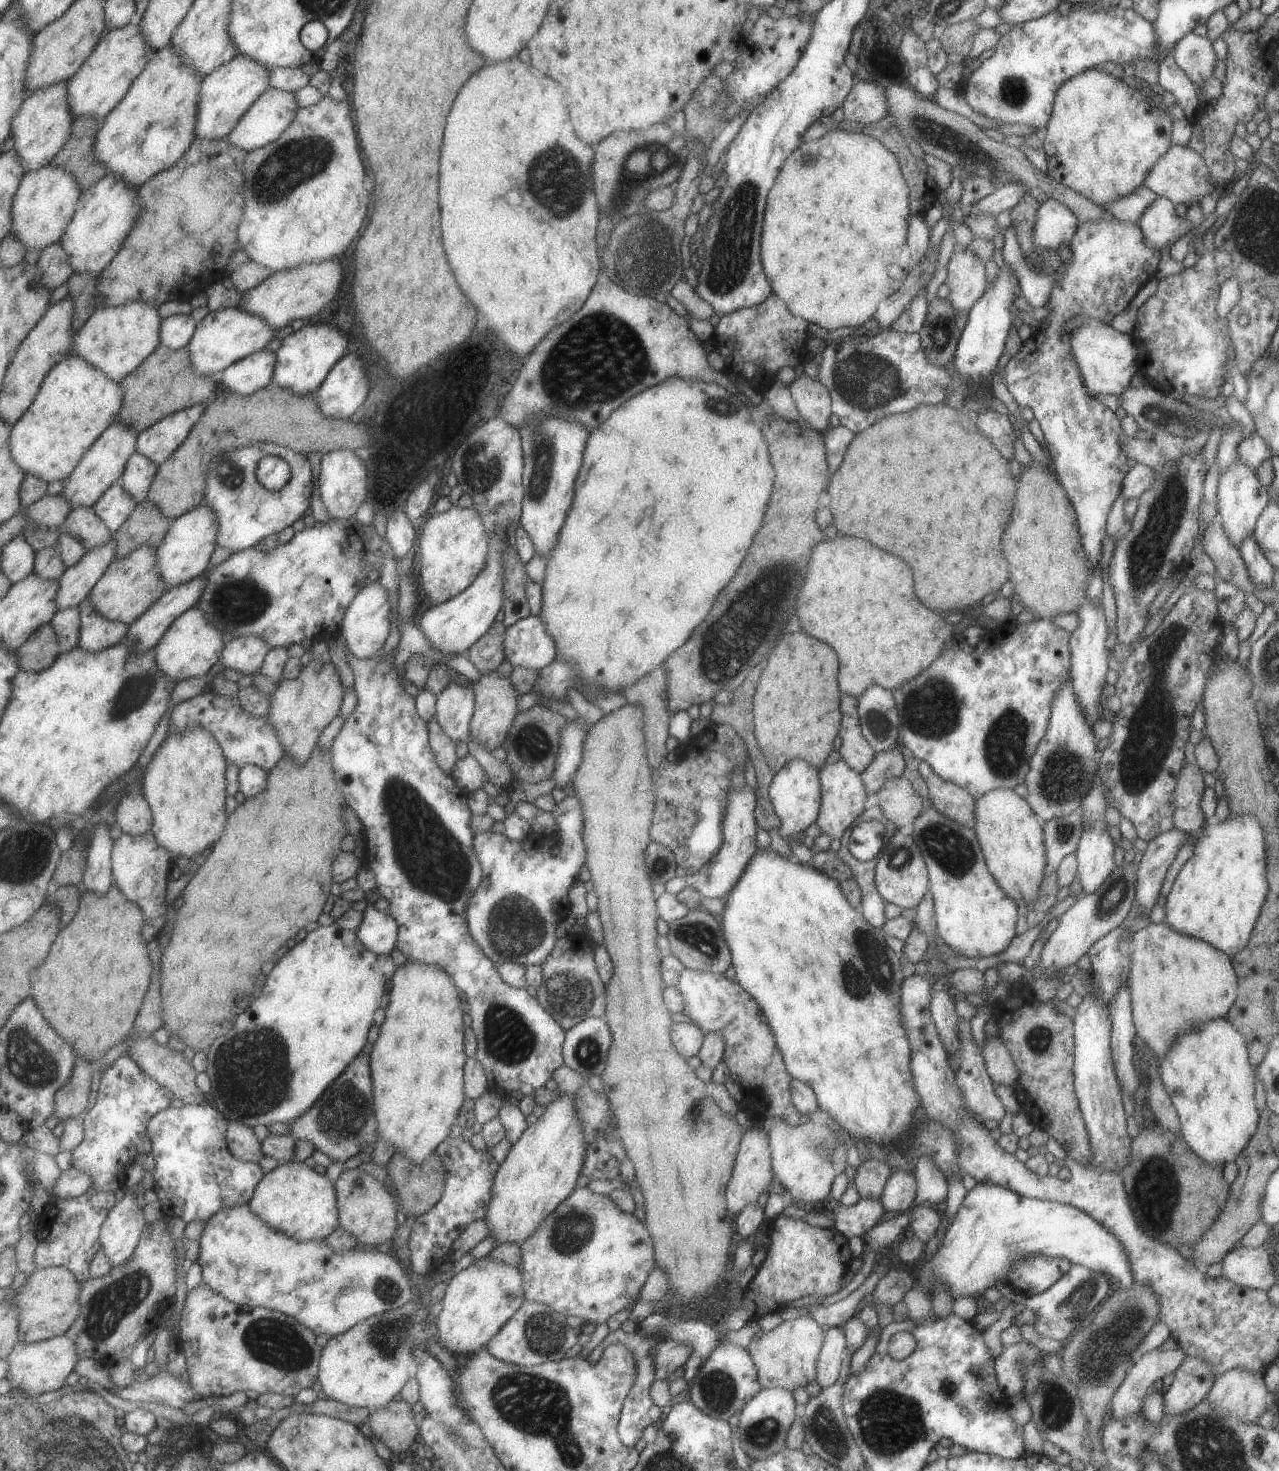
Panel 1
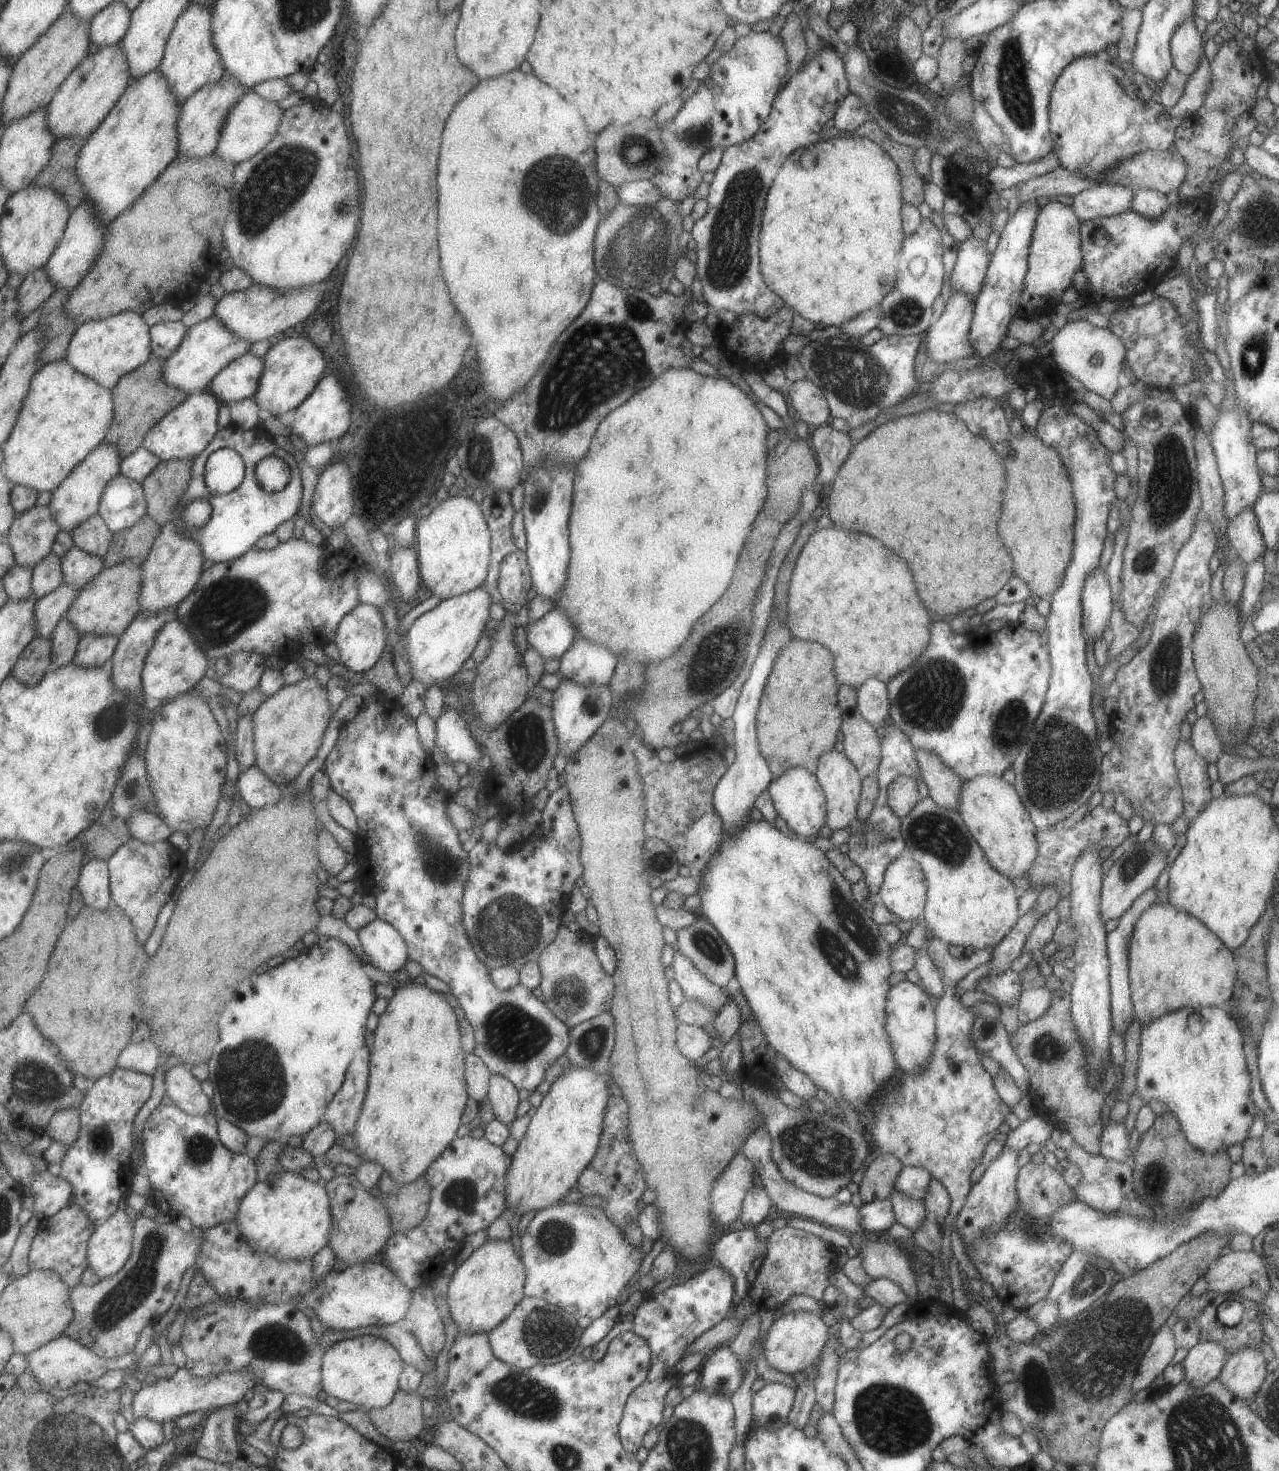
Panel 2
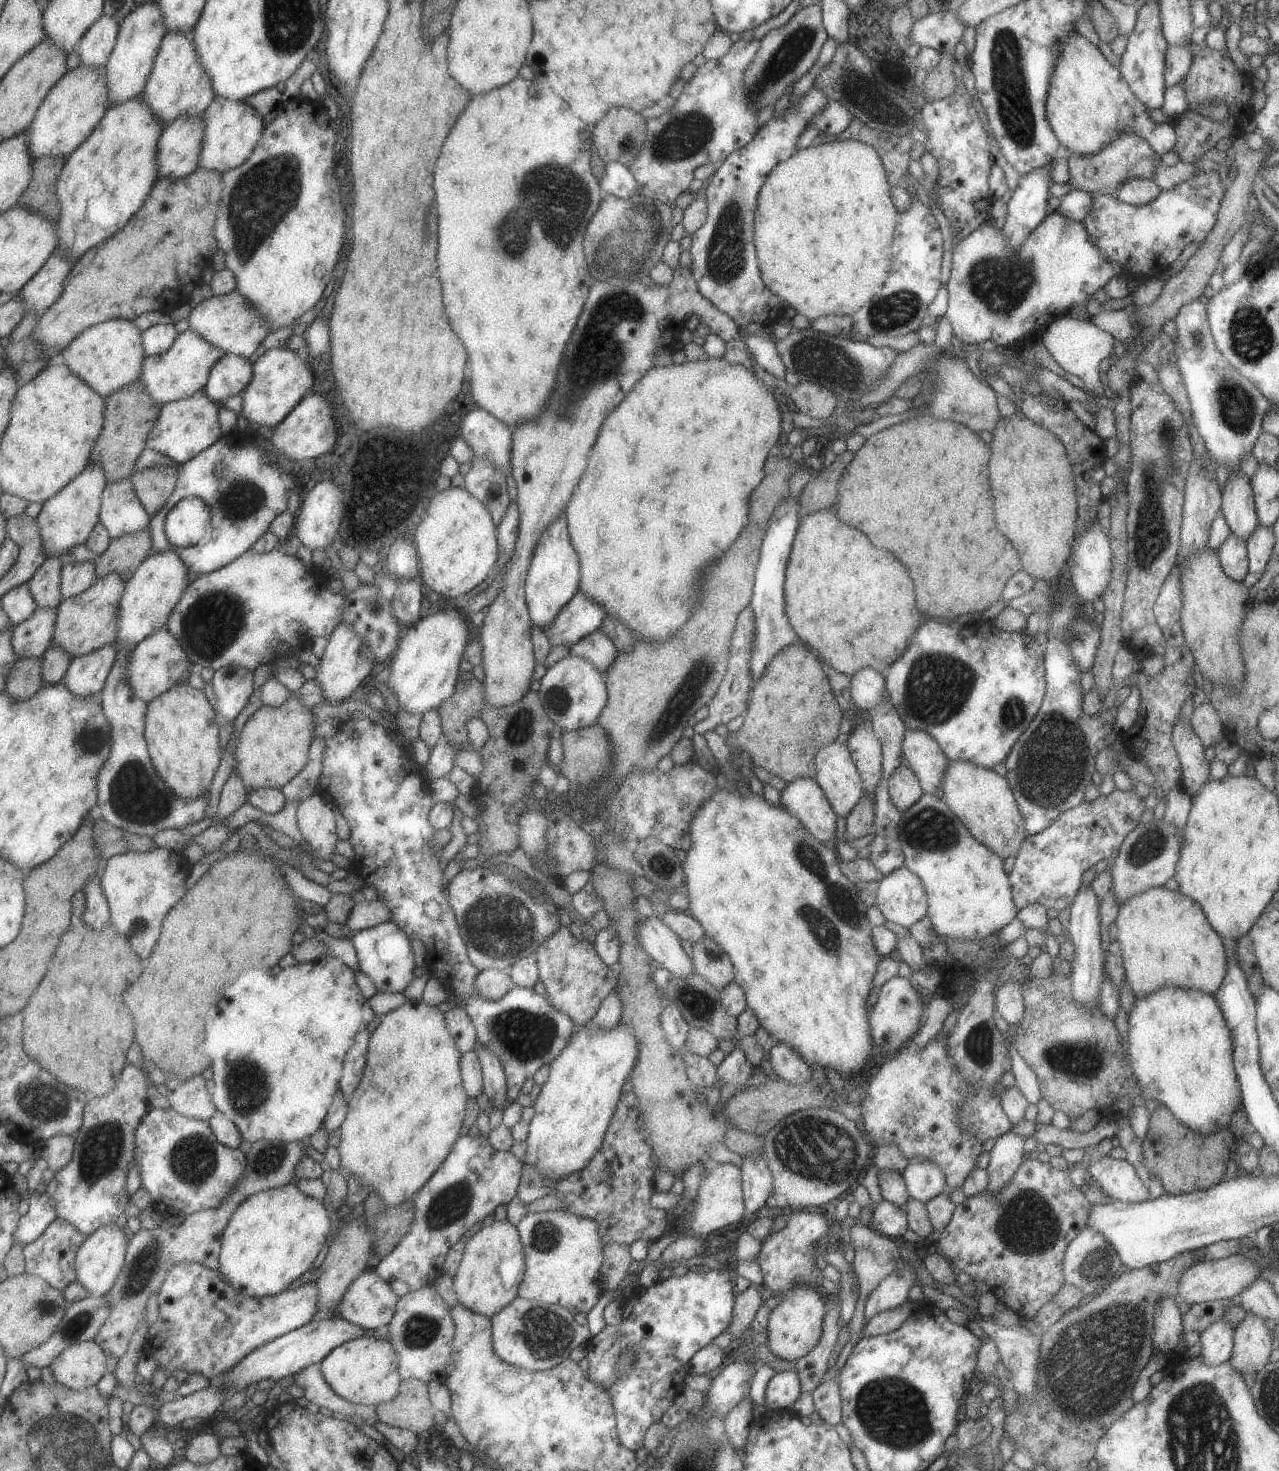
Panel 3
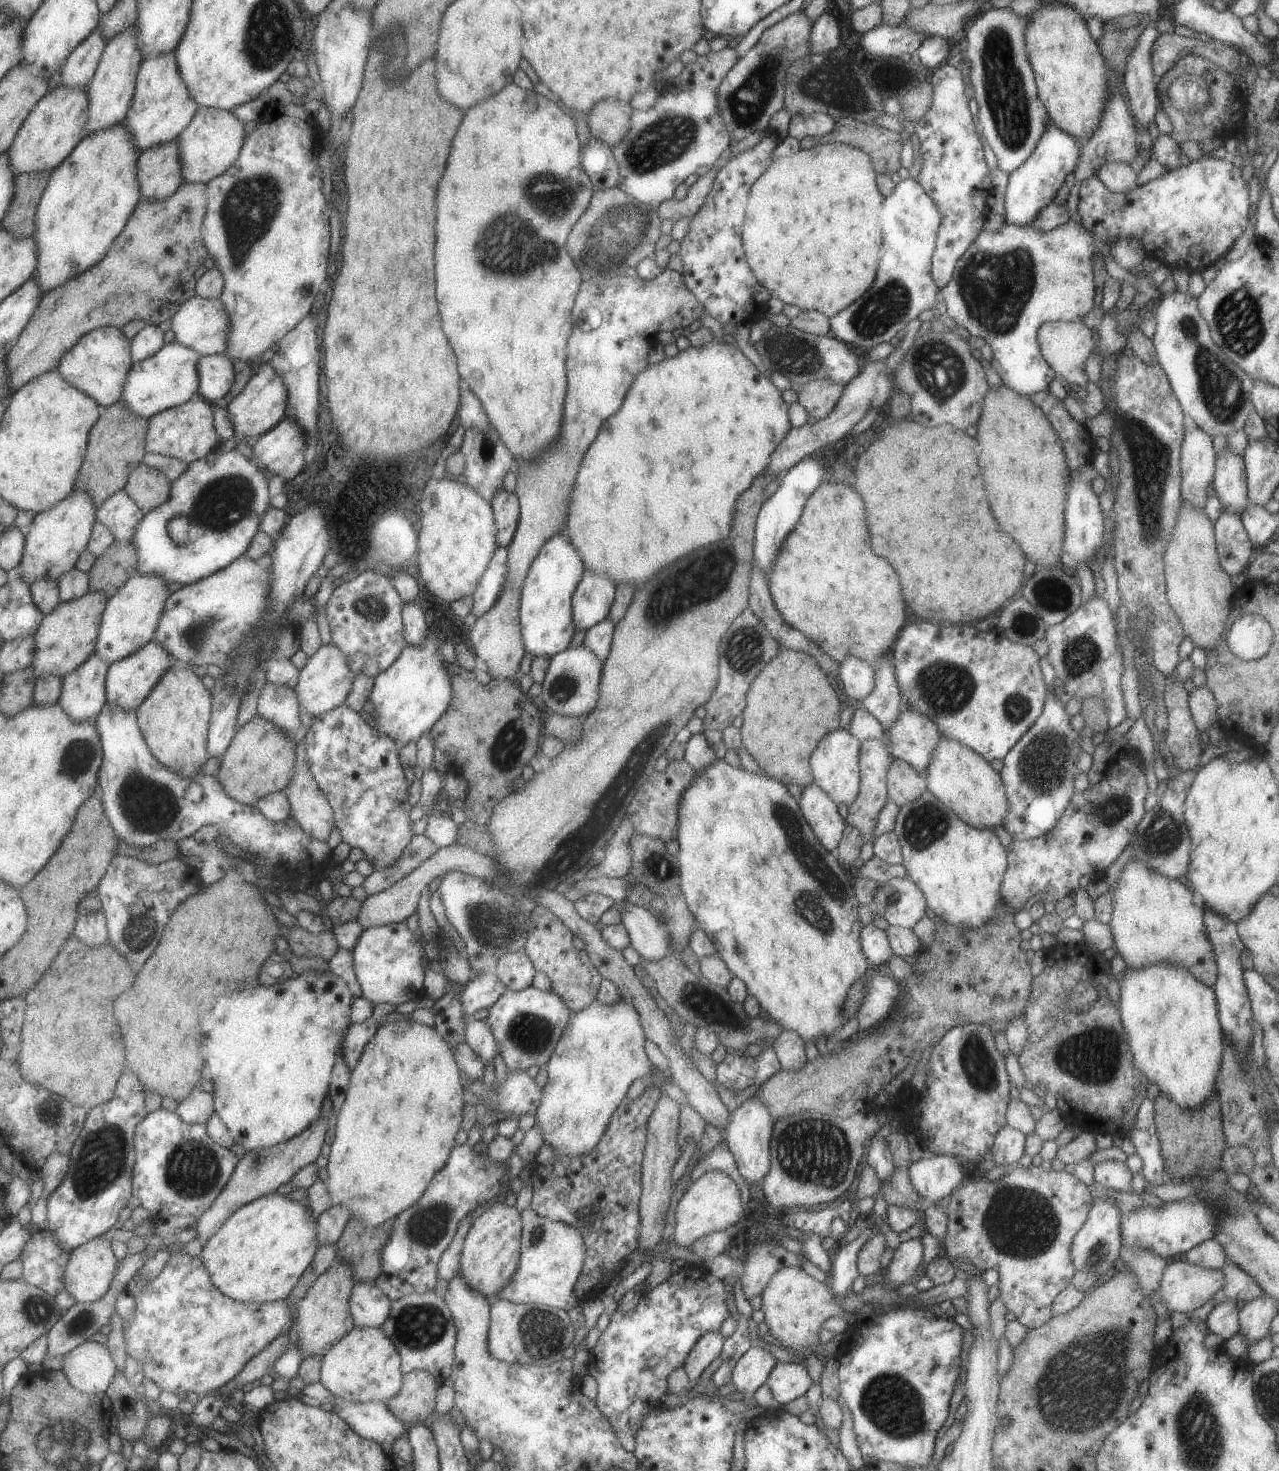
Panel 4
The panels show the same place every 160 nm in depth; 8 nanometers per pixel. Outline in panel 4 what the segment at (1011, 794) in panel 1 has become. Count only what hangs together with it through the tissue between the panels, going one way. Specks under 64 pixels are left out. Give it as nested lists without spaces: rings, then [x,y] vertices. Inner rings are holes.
[[[940,737],[927,766],[926,789],[965,825],[976,829],[1002,826],[1008,811],[1005,789],[989,761],[960,742]]]

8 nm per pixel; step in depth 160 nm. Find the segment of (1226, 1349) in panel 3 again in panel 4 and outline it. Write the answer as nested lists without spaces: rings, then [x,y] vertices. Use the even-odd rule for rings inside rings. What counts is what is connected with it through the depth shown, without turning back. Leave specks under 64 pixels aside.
[[[1221,1297],[1219,1304],[1211,1309],[1204,1321],[1208,1332],[1221,1337],[1224,1342],[1239,1330],[1239,1309],[1236,1308],[1235,1303],[1233,1300]]]

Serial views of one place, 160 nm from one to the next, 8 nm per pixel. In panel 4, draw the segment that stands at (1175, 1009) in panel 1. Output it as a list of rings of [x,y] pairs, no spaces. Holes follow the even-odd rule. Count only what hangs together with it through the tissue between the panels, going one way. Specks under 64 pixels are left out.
[[[1134,859],[1127,861],[1114,887],[1109,926],[1115,948],[1128,968],[1163,961],[1182,965],[1205,986],[1215,984],[1213,947],[1206,934],[1202,908],[1191,890],[1177,879],[1162,877]]]

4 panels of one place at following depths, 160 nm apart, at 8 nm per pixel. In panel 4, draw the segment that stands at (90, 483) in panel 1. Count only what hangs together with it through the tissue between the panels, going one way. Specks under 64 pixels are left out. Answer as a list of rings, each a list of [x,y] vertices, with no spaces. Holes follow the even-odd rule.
[[[75,489],[51,510],[40,512],[26,535],[24,560],[19,569],[21,578],[30,584],[40,578],[60,580],[65,573],[75,568],[81,555],[88,549],[97,521],[98,506],[92,494],[85,489]]]

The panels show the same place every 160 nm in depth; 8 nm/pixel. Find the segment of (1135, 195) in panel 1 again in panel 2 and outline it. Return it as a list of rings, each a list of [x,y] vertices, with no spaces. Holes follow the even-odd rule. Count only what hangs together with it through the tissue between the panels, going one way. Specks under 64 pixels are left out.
[[[1096,186],[1083,190],[1071,198],[1071,210],[1081,221],[1111,217],[1132,210],[1133,191],[1125,186]]]

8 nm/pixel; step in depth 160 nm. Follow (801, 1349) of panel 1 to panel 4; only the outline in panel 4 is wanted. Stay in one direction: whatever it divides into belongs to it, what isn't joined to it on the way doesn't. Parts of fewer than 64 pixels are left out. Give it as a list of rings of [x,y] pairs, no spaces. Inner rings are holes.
[[[782,1266],[769,1279],[768,1285],[759,1295],[762,1300],[760,1310],[764,1314],[762,1326],[776,1340],[777,1345],[796,1348],[814,1348],[819,1344],[817,1335],[821,1324],[830,1316],[845,1316],[831,1294],[828,1282],[820,1283],[807,1275],[801,1267]]]

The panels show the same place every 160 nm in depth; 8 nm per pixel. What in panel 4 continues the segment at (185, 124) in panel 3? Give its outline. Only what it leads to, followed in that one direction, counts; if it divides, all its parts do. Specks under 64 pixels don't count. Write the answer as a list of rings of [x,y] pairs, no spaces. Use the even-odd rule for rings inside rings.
[[[171,139],[167,142],[153,145],[140,154],[140,174],[138,177],[140,178],[143,200],[158,201],[170,197],[183,184],[182,162],[179,150],[178,142],[175,139]]]

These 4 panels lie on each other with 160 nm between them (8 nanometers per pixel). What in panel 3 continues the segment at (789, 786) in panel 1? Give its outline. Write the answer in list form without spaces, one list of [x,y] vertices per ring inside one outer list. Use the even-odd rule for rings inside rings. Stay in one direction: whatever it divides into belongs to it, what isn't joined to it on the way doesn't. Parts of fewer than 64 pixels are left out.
[[[796,778],[779,791],[781,806],[819,842],[833,845],[836,814],[814,779]]]

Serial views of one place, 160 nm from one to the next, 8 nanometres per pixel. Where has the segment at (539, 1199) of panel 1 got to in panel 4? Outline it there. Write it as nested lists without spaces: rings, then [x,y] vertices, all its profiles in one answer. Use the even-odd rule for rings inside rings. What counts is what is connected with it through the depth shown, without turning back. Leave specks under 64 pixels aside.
[[[621,998],[612,1005],[602,1005],[595,1000],[578,1013],[572,1014],[545,1064],[548,1079],[540,1089],[540,1101],[533,1114],[542,1142],[549,1145],[558,1157],[572,1159],[593,1150],[605,1132],[613,1111],[624,1100],[631,1082],[637,1078],[650,1078],[655,1070],[643,1049],[645,1039],[639,1015]]]

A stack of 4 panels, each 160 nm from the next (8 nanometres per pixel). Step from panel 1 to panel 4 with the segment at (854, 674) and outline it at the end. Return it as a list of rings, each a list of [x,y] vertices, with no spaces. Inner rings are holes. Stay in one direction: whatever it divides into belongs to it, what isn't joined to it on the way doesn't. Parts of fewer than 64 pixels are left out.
[[[822,482],[809,495],[795,528],[783,541],[770,568],[767,584],[771,600],[782,619],[813,640],[837,664],[845,657],[854,656],[873,666],[882,655],[890,653],[907,620],[907,612],[897,574],[889,562],[875,556],[869,546],[865,512],[859,494],[853,488],[855,486]]]

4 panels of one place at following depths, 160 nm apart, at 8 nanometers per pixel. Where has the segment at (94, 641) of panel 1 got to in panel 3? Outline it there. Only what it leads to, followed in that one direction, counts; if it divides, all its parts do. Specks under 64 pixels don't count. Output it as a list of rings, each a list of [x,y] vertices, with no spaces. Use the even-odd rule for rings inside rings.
[[[115,644],[105,645],[99,650],[75,657],[64,678],[67,686],[81,696],[101,693],[116,663],[118,651]]]

